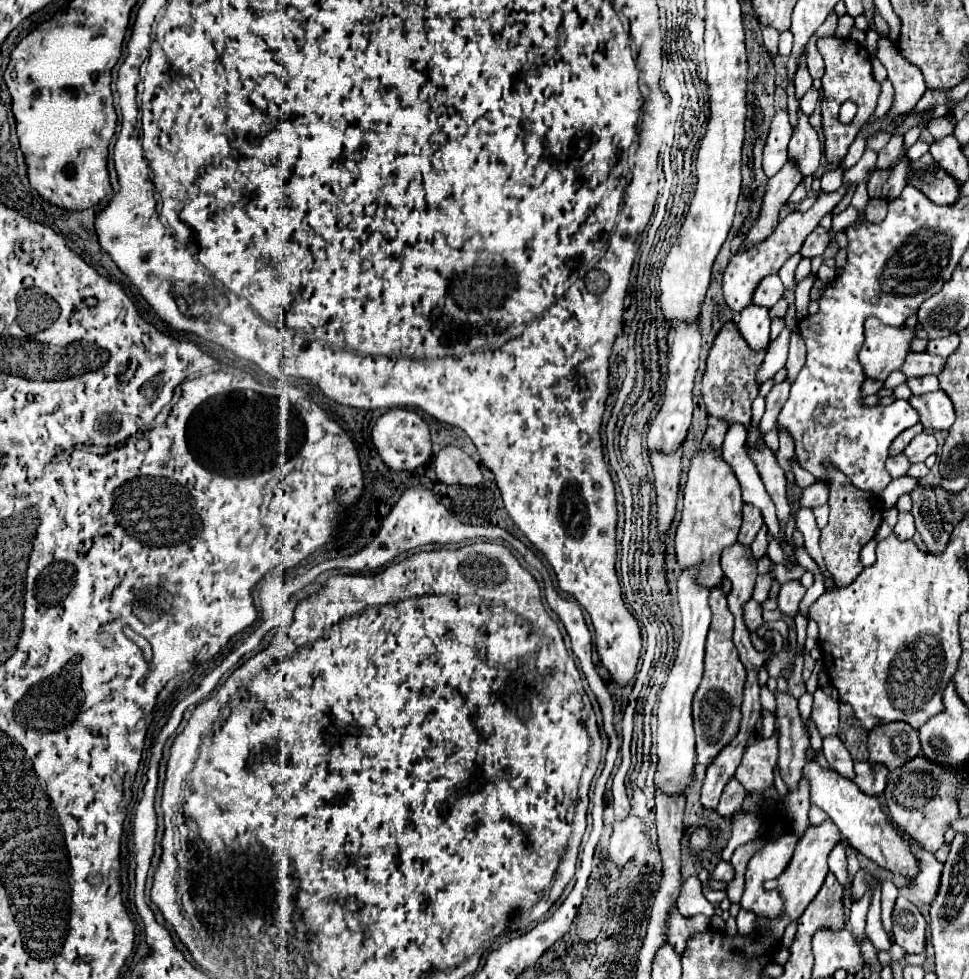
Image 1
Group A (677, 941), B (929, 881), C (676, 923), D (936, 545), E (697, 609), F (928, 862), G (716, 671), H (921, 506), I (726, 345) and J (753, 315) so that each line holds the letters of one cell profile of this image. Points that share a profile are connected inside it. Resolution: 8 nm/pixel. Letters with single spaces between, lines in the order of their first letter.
A C
B F
D H
E
G
I
J

